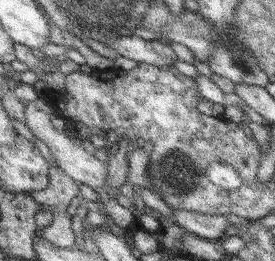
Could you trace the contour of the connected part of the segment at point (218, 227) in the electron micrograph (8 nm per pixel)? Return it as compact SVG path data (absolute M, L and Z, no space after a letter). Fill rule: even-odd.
M178 209L172 211L172 217L174 217L172 224L184 227L188 234L205 240L218 241L231 226L227 217L222 215L205 215Z

